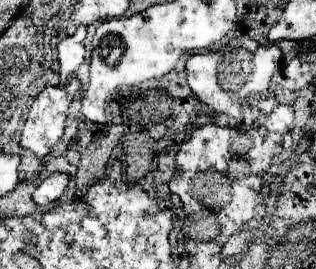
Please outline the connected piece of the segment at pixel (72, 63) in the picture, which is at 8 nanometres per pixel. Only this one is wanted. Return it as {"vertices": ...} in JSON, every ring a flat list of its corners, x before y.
{"vertices":[[78,26,78,30,64,38,58,44,58,60,60,60,60,82,66,84,70,74,78,70,78,66,84,62,84,36,86,36,86,26]]}

